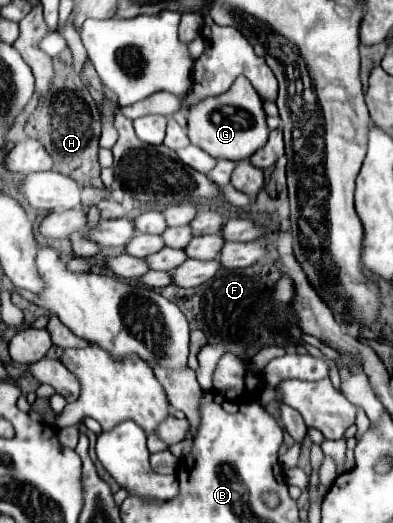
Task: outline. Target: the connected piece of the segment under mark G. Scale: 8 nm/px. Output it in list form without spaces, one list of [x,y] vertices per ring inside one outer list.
[[[239,76],[225,94],[207,98],[191,106],[187,120],[191,144],[199,146],[213,158],[227,158],[235,162],[249,158],[253,152],[265,146],[265,140],[269,136],[261,96],[255,92],[249,80],[245,80],[245,76]]]

